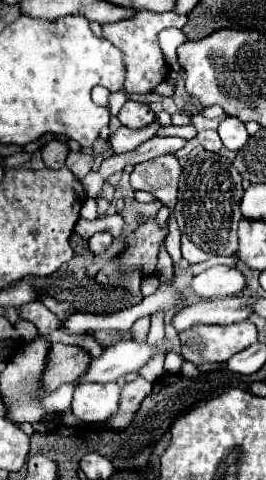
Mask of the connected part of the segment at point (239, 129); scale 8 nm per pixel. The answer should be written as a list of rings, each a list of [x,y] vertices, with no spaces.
[[[226,117],[218,125],[218,133],[220,133],[224,147],[232,149],[232,151],[238,151],[248,141],[248,131],[246,131],[244,123],[238,121],[236,117]]]

